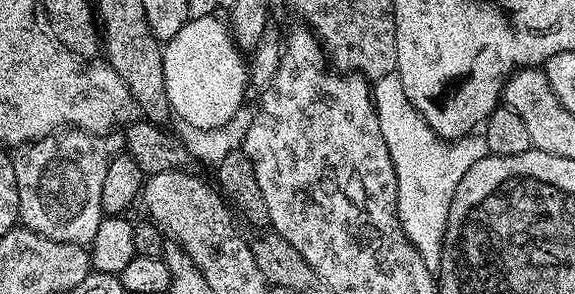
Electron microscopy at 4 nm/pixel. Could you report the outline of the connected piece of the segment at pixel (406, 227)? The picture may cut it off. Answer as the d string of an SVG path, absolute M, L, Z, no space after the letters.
M396 72L375 78L372 102L376 105L378 127L396 172L396 217L410 244L422 255L426 267L439 270L440 252L456 185L462 183L462 175L466 175L478 159L489 156L488 145L480 135L455 139L437 137L410 99L406 99L402 79Z

